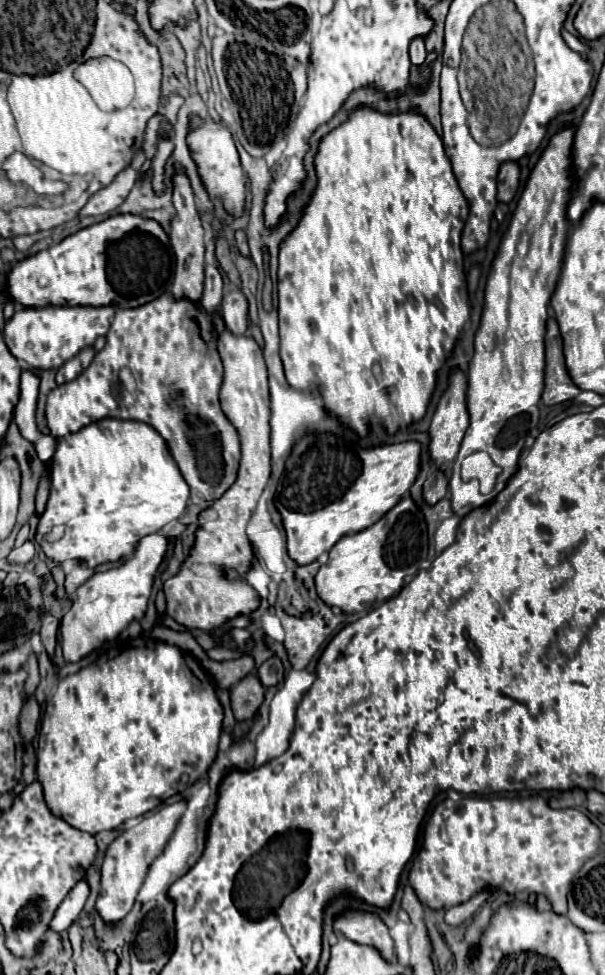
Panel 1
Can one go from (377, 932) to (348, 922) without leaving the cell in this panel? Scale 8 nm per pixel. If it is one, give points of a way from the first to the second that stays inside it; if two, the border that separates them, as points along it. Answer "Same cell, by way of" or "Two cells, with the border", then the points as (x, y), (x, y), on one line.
Same cell, by way of (362, 928)

